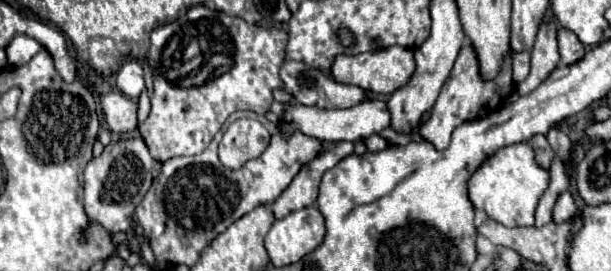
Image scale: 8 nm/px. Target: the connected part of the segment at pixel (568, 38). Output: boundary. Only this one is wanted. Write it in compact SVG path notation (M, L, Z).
M561 27L557 31L557 41L559 41L559 55L565 65L571 65L585 55L585 45L577 39L577 35L573 31Z

